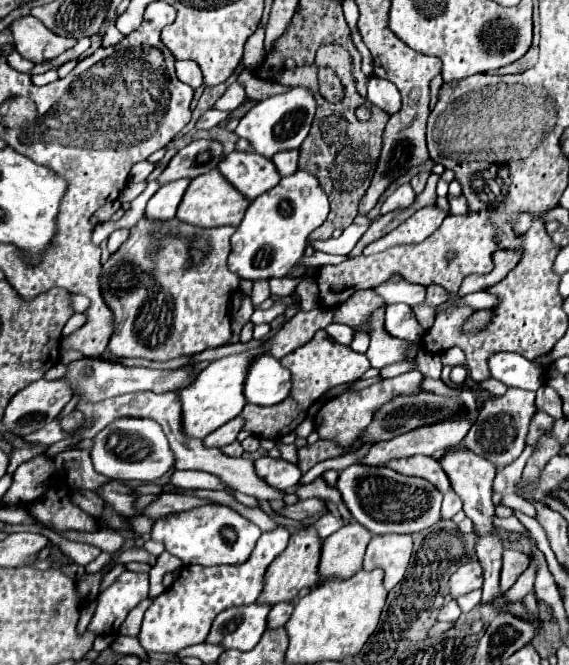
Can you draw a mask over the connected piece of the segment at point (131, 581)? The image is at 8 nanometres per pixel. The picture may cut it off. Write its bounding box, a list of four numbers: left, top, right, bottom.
[88,571,148,635]

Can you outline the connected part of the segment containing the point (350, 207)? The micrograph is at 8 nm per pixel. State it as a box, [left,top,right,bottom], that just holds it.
[274,43,390,239]

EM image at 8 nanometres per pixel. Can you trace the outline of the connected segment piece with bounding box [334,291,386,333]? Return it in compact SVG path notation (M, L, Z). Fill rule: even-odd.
M376 291L354 293L346 303L342 303L334 311L334 323L344 323L344 325L352 327L354 331L370 333L368 319L380 307L386 307L386 303Z

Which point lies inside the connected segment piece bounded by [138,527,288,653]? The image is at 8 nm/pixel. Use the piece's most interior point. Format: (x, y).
(183, 614)

